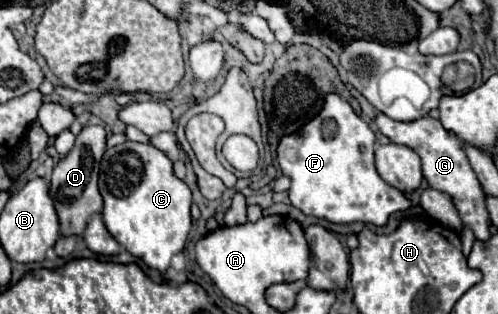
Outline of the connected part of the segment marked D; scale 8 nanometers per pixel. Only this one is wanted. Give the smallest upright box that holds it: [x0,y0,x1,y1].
[51,125,107,235]

